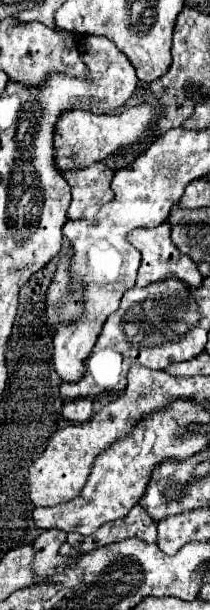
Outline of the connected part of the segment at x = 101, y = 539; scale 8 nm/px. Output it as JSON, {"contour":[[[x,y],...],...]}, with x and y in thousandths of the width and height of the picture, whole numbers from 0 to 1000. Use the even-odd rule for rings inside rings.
{"contour":[[[638,830],[590,849],[571,849],[552,856],[486,859],[429,879],[324,872],[314,889],[400,908],[400,905],[457,902],[457,898],[533,892],[533,889],[581,889],[600,882],[743,889],[743,856],[695,843],[695,836],[676,830]]]}

